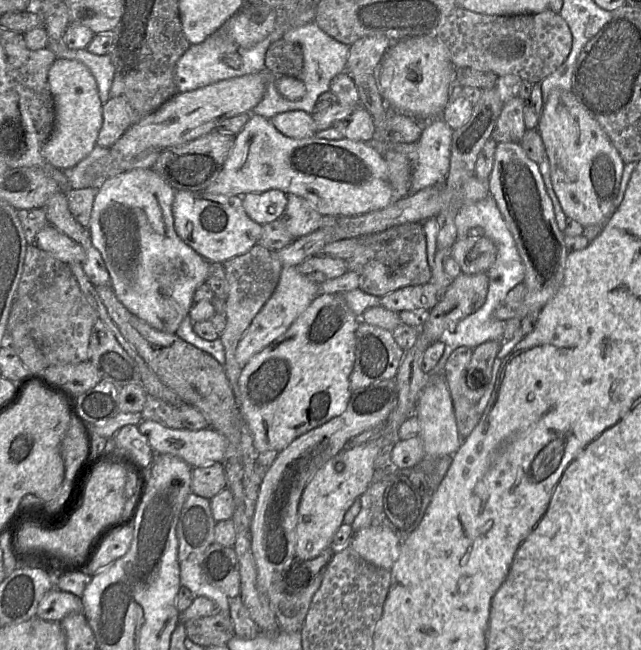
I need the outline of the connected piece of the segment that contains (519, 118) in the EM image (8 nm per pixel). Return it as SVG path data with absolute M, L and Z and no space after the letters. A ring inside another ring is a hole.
M518 96L506 102L497 119L496 126L491 134L491 139L496 143L519 143L526 131L524 123L525 101Z

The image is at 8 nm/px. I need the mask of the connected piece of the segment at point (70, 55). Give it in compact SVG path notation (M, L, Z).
M67 49L62 58L82 62L91 71L98 86L99 98L104 105L110 98L110 90L115 75L115 67L110 54L96 55L87 49Z

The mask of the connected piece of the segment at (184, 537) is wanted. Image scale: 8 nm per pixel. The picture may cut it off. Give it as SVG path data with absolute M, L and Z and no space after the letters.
M190 493L181 510L177 523L178 561L180 565L180 584L188 588L196 597L203 596L212 600L219 612L230 613L229 598L205 579L202 572L202 560L206 549L214 543L216 521L213 518L210 500Z

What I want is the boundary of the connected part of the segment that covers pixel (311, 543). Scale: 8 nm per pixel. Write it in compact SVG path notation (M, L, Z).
M376 440L344 448L315 473L304 489L298 507L295 557L311 560L331 546L336 531L343 524L346 511L372 482L377 453Z

